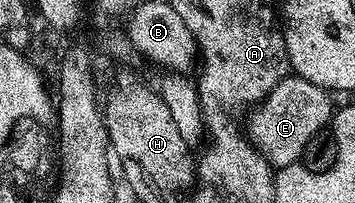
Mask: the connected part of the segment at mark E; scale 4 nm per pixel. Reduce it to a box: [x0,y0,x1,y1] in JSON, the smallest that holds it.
[246,74,334,169]

